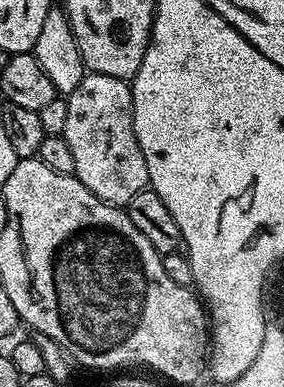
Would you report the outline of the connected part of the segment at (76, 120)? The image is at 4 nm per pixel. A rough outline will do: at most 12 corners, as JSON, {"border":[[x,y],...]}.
{"border":[[125,78],[66,98],[73,175],[109,206],[150,185]]}

